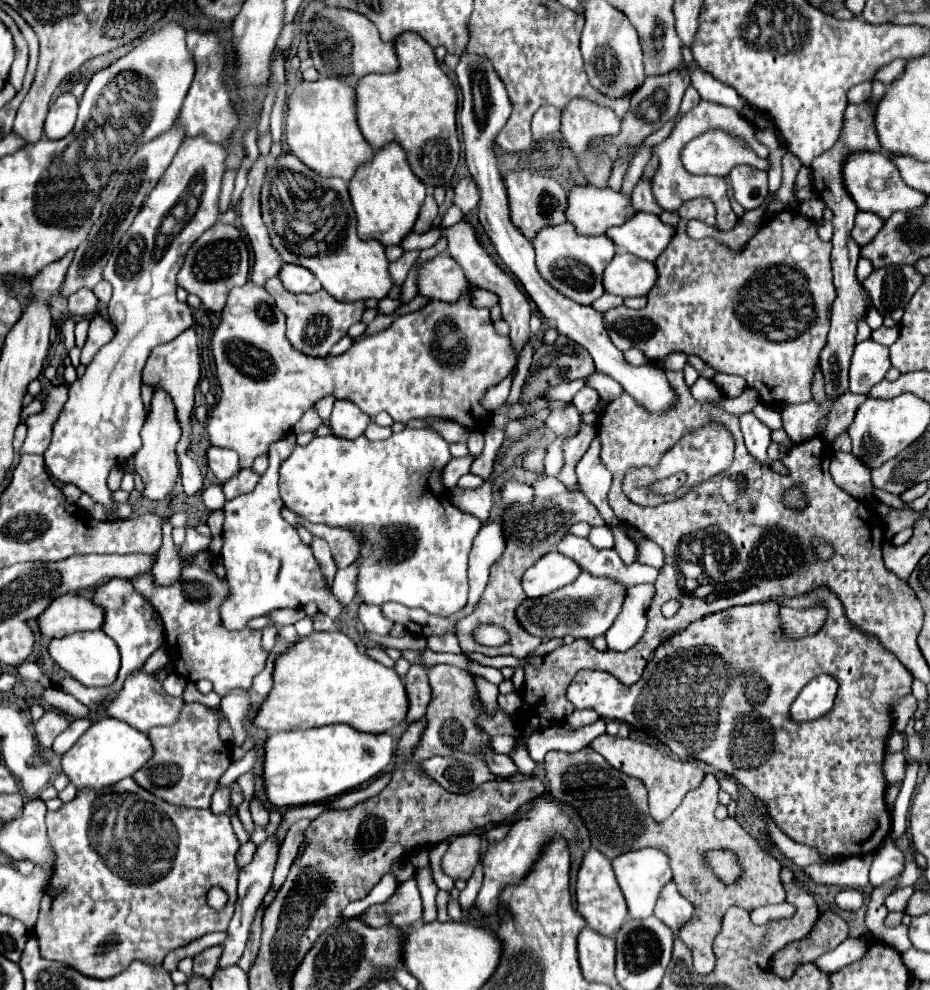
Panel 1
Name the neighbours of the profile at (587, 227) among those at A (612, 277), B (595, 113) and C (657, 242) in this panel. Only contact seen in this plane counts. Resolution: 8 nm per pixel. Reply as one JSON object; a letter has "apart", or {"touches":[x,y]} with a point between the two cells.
{"A":"apart","B":{"touches":[596,186]},"C":{"touches":[622,224]}}

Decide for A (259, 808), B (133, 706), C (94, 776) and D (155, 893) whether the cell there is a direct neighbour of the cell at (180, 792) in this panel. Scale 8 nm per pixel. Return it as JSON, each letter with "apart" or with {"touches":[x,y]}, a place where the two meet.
{"A":"apart","B":{"touches":[168,724]},"C":{"touches":[150,758]},"D":{"touches":[165,799]}}

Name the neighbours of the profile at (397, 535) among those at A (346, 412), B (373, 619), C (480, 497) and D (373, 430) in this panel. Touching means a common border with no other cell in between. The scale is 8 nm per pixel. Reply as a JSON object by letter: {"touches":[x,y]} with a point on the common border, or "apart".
{"A":{"touches":[346,438]},"B":{"touches":[372,603]},"C":{"touches":[462,510]},"D":{"touches":[377,441]}}

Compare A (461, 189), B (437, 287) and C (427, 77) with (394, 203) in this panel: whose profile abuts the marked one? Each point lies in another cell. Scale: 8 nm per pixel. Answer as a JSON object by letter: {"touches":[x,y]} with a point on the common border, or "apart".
{"A":"apart","B":"apart","C":{"touches":[407,161]}}

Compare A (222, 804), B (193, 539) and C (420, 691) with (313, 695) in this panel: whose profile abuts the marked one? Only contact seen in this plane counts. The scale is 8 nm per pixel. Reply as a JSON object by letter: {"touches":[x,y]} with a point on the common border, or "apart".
{"A":"apart","B":"apart","C":{"touches":[408,698]}}

